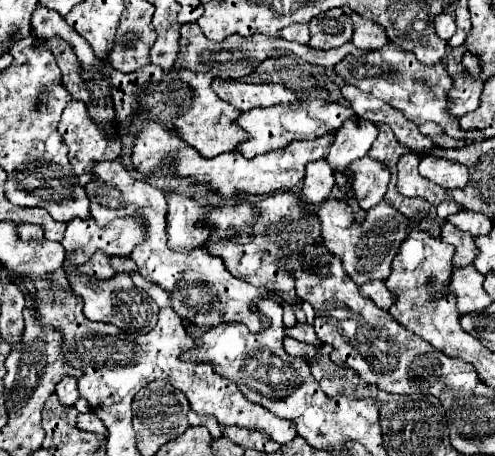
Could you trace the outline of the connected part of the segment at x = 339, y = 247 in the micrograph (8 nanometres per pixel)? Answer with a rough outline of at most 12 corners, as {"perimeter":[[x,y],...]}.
{"perimeter":[[344,200],[318,208],[322,238],[362,286],[386,280],[408,218],[388,202],[354,226]]}

